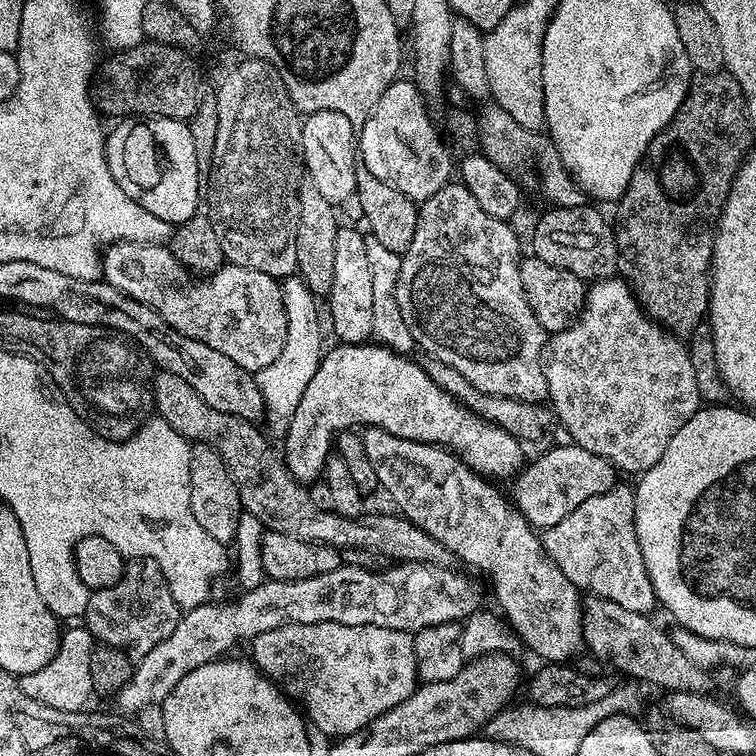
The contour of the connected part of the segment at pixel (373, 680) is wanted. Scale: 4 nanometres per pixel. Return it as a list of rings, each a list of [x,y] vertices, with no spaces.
[[[338,622],[283,624],[250,641],[251,663],[255,664],[273,684],[279,686],[299,707],[307,723],[328,738],[339,738],[362,730],[386,710],[398,706],[418,687],[413,633],[390,630],[382,626],[342,626]]]

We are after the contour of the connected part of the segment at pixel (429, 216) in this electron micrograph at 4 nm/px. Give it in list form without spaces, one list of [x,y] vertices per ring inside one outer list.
[[[450,182],[446,186],[442,186],[442,190],[438,190],[438,194],[434,194],[419,205],[416,213],[414,239],[410,241],[410,246],[400,257],[402,270],[398,274],[396,297],[398,298],[398,310],[402,310],[402,319],[406,322],[410,334],[414,338],[416,348],[419,351],[424,351],[425,357],[442,362],[456,370],[458,374],[462,374],[462,378],[466,382],[470,382],[470,386],[485,397],[497,396],[498,398],[521,400],[527,404],[539,405],[548,400],[548,383],[546,382],[542,359],[546,333],[544,327],[538,322],[538,318],[534,318],[534,310],[522,290],[522,274],[520,273],[522,251],[520,252],[520,240],[516,237],[516,232],[511,228],[512,226],[509,221],[490,218],[490,214],[486,214],[486,210],[482,210],[482,206],[478,206],[474,194],[470,194],[470,190],[466,190],[463,184]]]

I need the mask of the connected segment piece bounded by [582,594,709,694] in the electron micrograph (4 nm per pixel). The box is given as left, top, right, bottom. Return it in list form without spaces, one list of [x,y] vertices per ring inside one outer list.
[[[585,595],[582,600],[582,623],[584,625],[584,644],[587,651],[594,655],[600,662],[606,660],[624,660],[625,677],[636,682],[648,684],[661,684],[665,688],[665,693],[673,692],[702,692],[707,693],[708,676],[696,664],[688,661],[688,656],[659,628],[656,624],[651,624],[649,617],[643,612],[625,610],[623,606],[618,606],[618,602],[610,602],[601,596]]]

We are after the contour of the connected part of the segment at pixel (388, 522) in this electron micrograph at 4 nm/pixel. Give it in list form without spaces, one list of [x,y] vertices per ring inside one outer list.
[[[160,370],[154,376],[154,408],[159,419],[170,422],[178,434],[182,434],[189,442],[206,444],[212,448],[226,464],[230,474],[236,483],[236,489],[240,492],[240,506],[245,513],[253,515],[269,532],[278,534],[290,534],[290,538],[298,538],[315,544],[328,544],[332,548],[369,551],[370,554],[382,555],[389,562],[403,562],[406,564],[437,564],[443,568],[452,568],[454,557],[442,542],[438,542],[426,530],[422,530],[414,522],[404,519],[403,515],[396,516],[371,516],[365,514],[359,518],[340,516],[337,512],[323,512],[314,506],[310,499],[307,487],[295,480],[286,466],[283,455],[276,452],[268,445],[268,440],[259,432],[257,425],[251,420],[243,420],[234,414],[222,414],[222,410],[214,410],[214,406],[206,406],[202,398],[191,388],[187,382],[182,382],[178,374]]]

